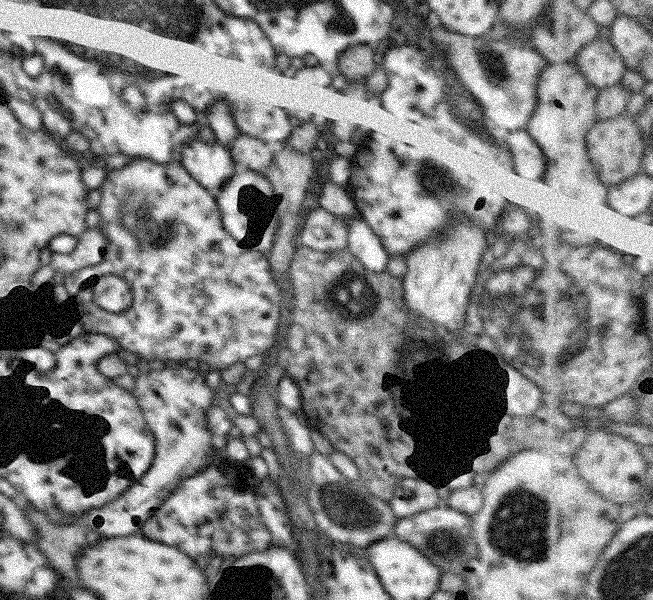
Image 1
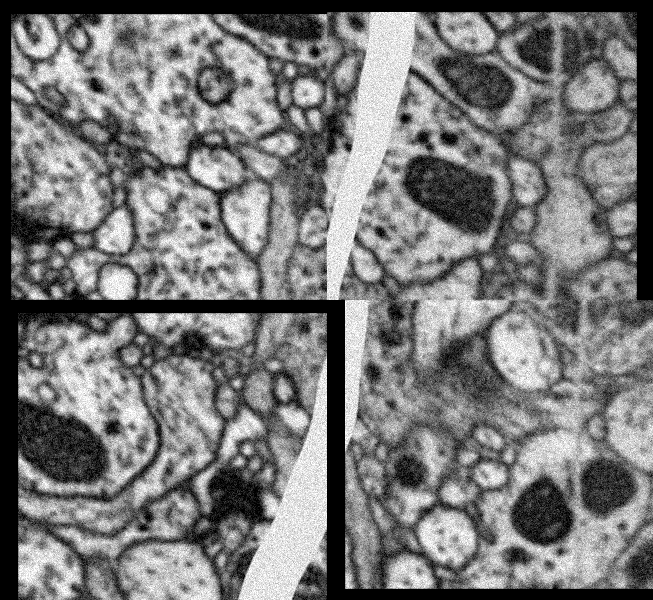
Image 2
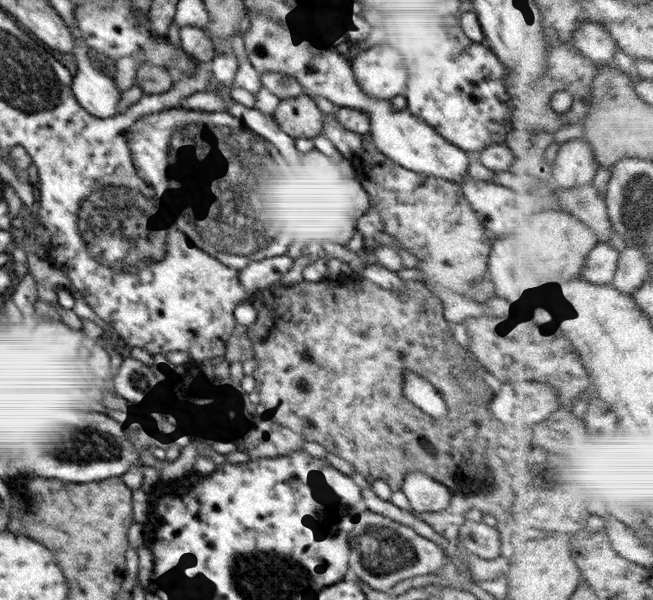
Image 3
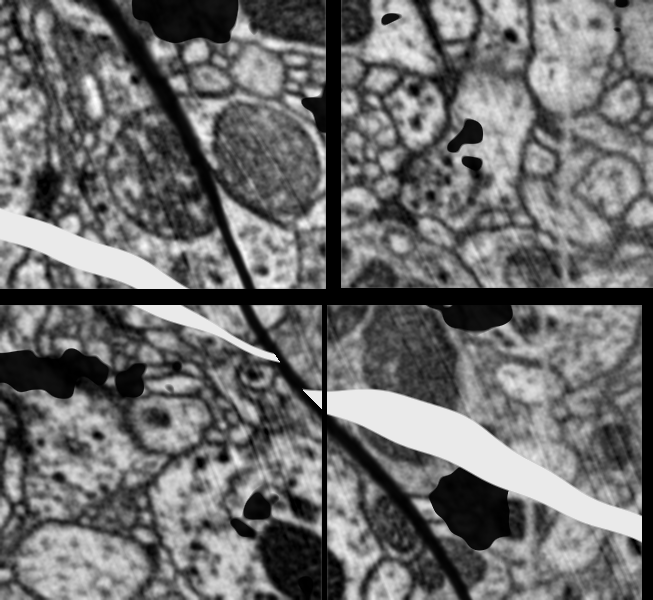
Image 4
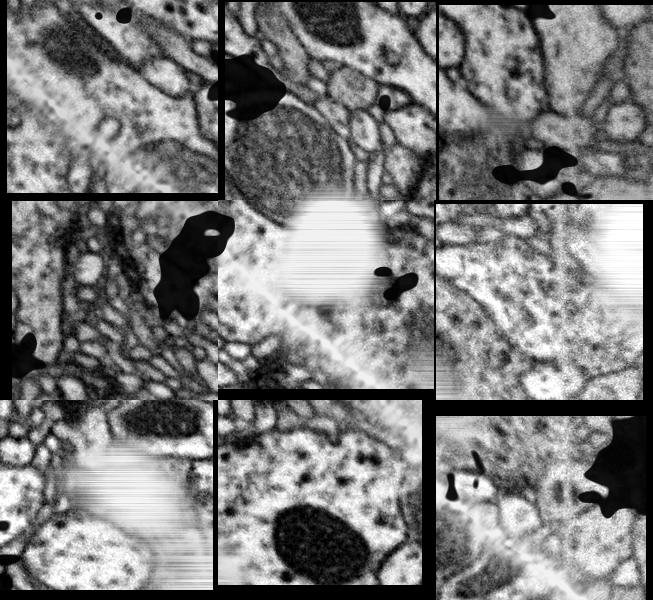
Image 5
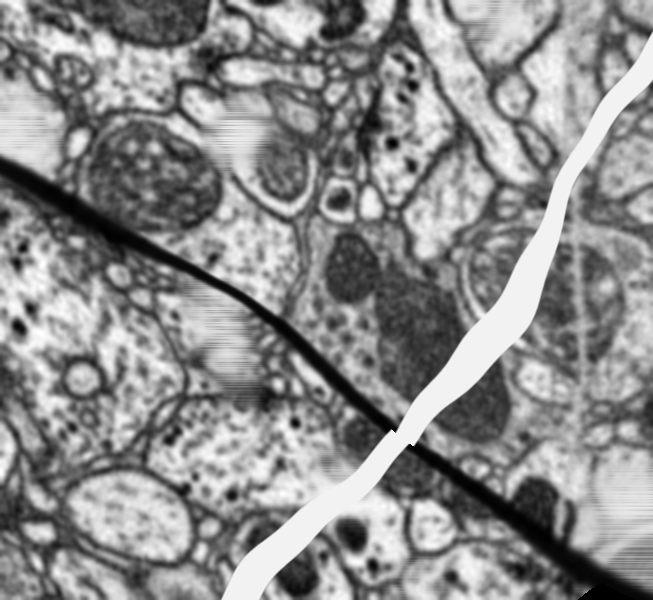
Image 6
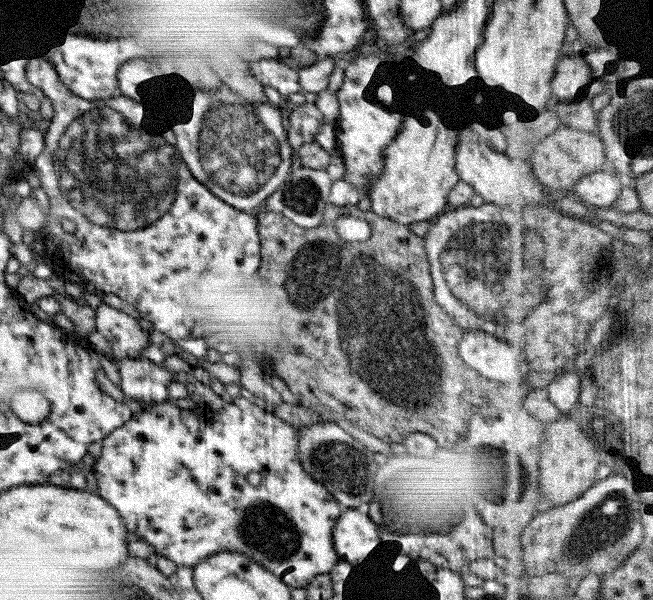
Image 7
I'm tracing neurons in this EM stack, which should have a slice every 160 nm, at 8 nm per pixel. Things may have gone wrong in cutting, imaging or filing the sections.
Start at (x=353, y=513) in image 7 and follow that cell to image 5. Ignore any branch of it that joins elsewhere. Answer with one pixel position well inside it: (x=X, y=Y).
(x=410, y=566)

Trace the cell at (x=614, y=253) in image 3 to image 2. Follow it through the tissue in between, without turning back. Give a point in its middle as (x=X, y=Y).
(x=627, y=218)

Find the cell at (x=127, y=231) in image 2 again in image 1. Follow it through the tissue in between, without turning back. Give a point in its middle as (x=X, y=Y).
(x=92, y=246)

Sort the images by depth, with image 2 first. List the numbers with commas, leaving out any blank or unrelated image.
2, 1, 6, 7, 4, 5, 3

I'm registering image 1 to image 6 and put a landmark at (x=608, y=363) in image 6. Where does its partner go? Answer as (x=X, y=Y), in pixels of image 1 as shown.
(x=575, y=375)

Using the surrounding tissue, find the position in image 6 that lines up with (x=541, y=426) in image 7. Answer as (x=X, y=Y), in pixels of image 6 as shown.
(x=597, y=462)

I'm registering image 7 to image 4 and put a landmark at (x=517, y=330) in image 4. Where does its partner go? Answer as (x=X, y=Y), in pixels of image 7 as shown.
(x=489, y=306)

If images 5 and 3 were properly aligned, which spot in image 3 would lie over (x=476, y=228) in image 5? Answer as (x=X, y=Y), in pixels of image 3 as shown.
(x=438, y=254)

